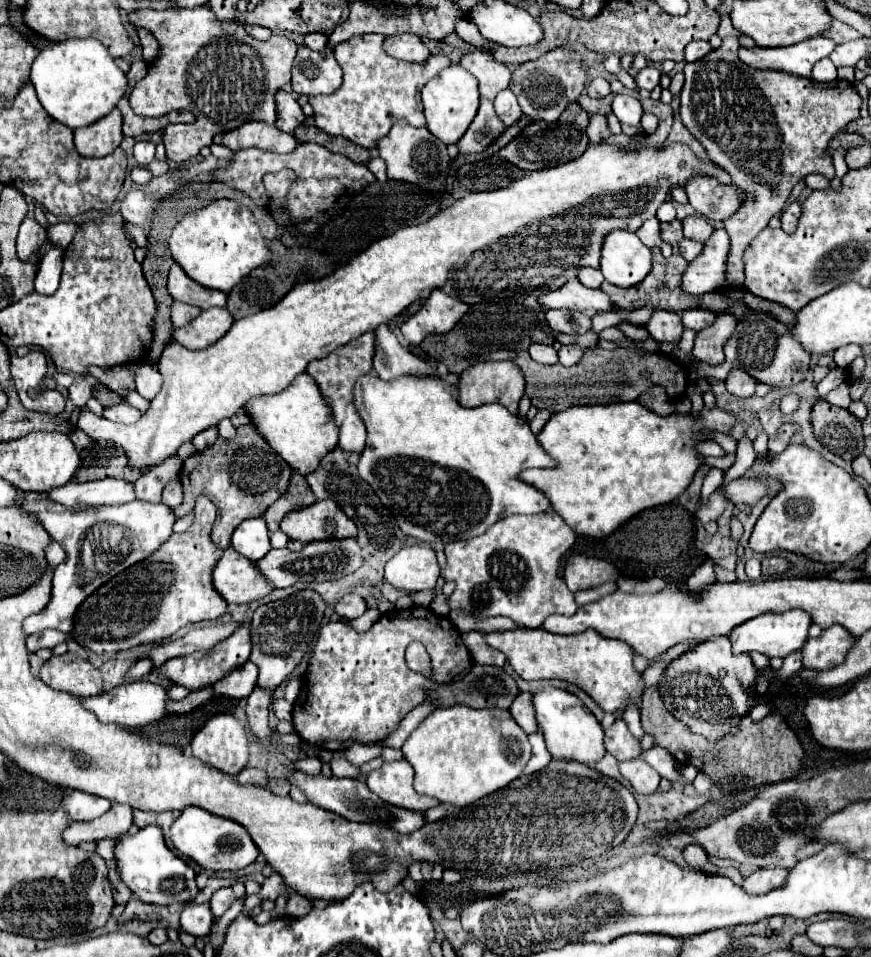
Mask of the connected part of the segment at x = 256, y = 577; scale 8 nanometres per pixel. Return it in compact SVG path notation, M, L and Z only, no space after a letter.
M226 548L214 568L214 586L228 604L246 604L268 596L274 586L256 568L256 564L240 556L234 548Z

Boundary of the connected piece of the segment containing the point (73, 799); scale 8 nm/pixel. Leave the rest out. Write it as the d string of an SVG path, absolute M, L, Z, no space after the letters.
M72 790L64 800L62 808L70 820L94 820L110 808L110 800L86 794L82 790Z

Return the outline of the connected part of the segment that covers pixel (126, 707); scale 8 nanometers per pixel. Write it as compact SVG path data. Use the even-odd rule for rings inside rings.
M126 682L116 686L110 692L104 694L96 694L92 698L80 698L82 706L90 712L96 714L96 718L104 724L120 724L120 726L128 726L128 728L138 728L138 726L146 726L152 724L156 720L160 720L166 710L164 710L164 702L166 702L166 690L158 684L152 682Z

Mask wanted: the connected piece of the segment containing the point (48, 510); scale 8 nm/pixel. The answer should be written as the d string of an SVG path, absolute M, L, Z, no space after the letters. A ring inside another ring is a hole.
M30 492L24 494L14 506L18 506L26 514L32 514L32 518L36 518L44 526L44 530L66 550L66 560L56 568L52 578L52 598L48 606L36 616L28 616L24 620L26 638L46 628L70 634L80 604L112 576L120 574L128 566L148 558L148 554L158 550L160 544L164 544L172 536L172 526L176 522L176 516L170 506L162 502L150 504L142 500L82 510L52 502L42 492Z

